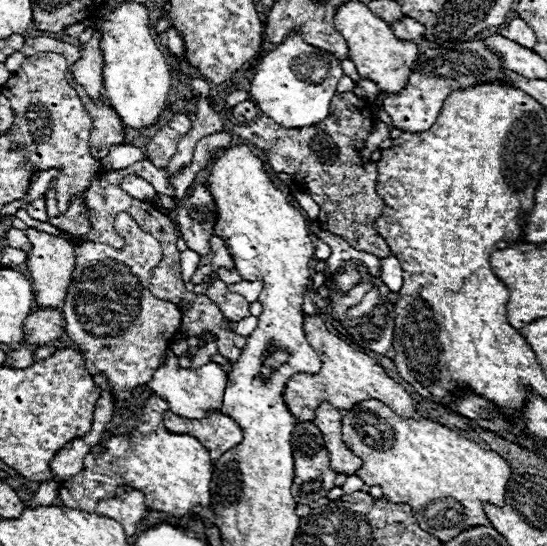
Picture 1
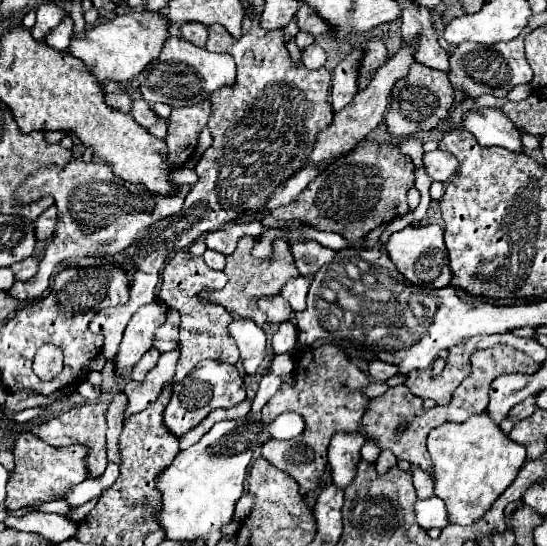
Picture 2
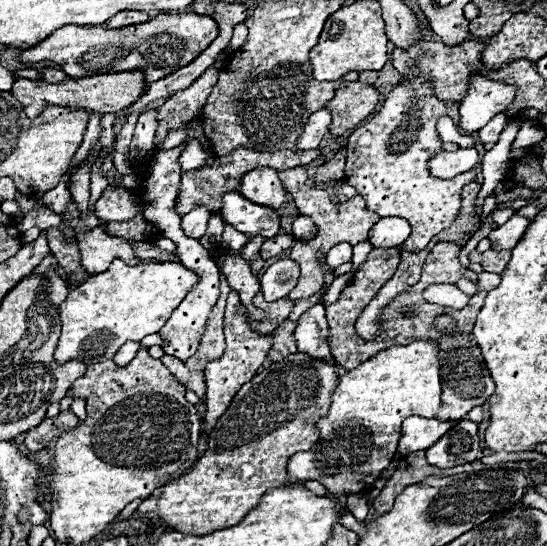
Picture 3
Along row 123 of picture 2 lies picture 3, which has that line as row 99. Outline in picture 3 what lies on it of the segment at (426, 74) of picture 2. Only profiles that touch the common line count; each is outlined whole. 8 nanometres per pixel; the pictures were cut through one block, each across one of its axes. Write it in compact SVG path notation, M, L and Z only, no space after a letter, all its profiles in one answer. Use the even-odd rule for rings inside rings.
M410 66L410 72L412 78L400 78L378 114L350 134L346 142L346 182L366 200L368 212L406 218L412 234L404 240L402 248L418 252L456 220L460 190L468 182L474 182L474 172L446 180L430 174L428 162L442 152L442 138L438 136L436 124L446 114L446 102L434 96L430 76L424 76L418 66Z

